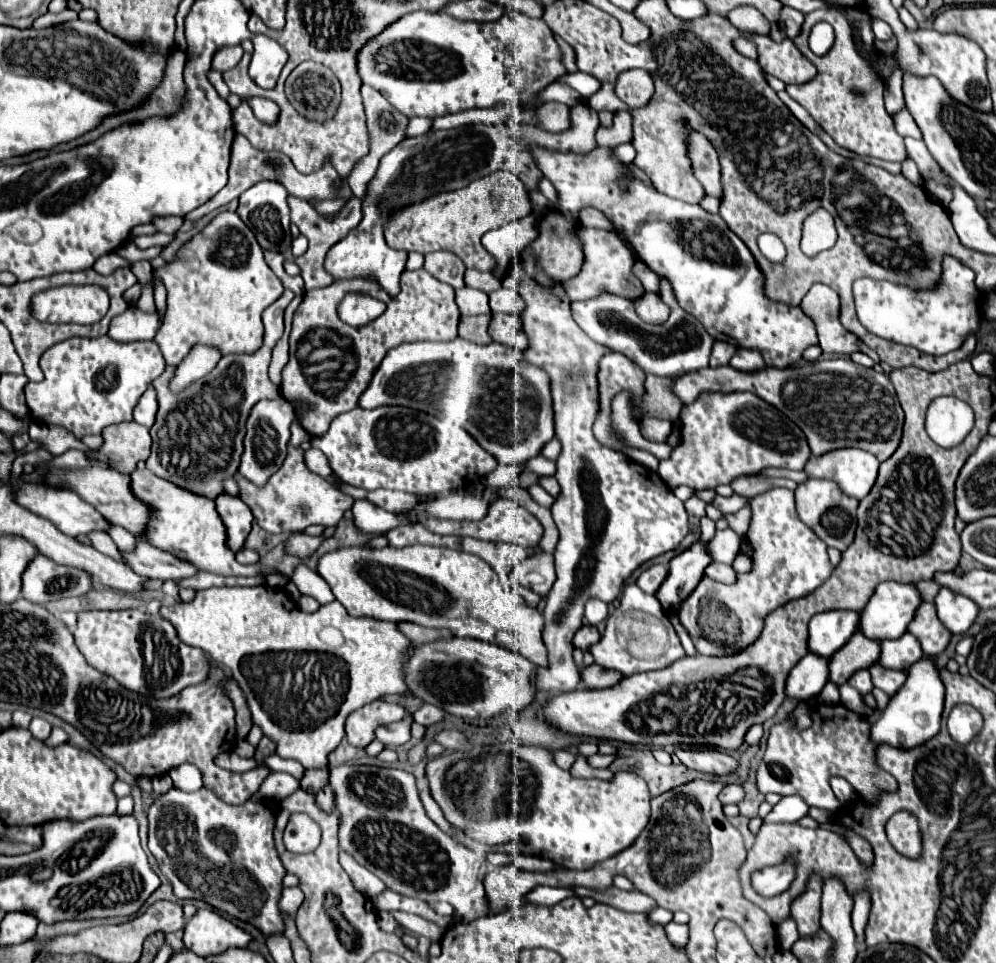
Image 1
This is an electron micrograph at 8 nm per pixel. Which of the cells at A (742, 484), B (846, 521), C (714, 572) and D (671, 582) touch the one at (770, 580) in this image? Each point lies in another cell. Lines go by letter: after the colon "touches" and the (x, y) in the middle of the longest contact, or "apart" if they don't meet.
A: touches (772, 488)
B: touches (804, 524)
C: touches (721, 582)
D: touches (689, 593)

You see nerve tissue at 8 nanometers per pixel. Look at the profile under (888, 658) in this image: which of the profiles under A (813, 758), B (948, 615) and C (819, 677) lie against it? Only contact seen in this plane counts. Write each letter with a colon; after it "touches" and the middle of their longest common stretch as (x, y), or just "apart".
A: apart
B: apart
C: apart

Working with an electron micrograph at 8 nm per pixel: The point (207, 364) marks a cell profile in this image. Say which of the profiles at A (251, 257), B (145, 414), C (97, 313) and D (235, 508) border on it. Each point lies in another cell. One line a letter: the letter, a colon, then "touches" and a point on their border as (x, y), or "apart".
A: touches (201, 343)
B: apart
C: apart
D: apart

